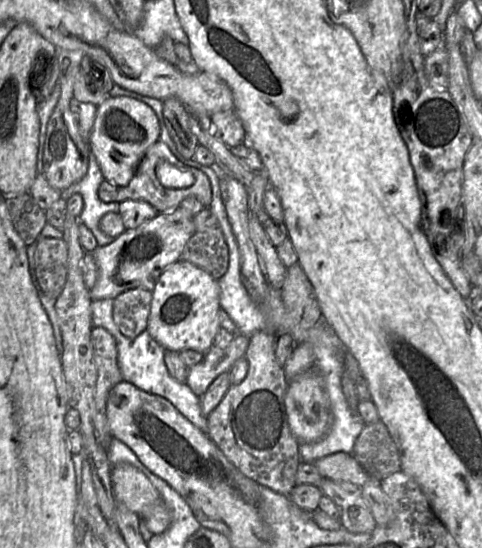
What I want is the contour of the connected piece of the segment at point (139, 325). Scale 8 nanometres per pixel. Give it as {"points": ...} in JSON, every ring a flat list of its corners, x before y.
{"points":[[134,288,113,300,113,319,124,336,134,339,147,329,152,291]]}

